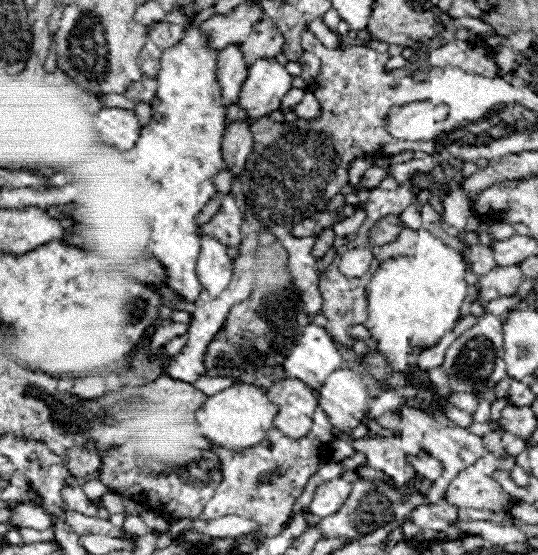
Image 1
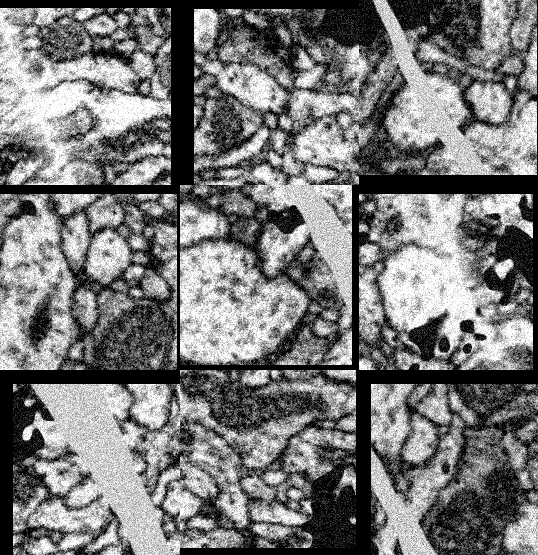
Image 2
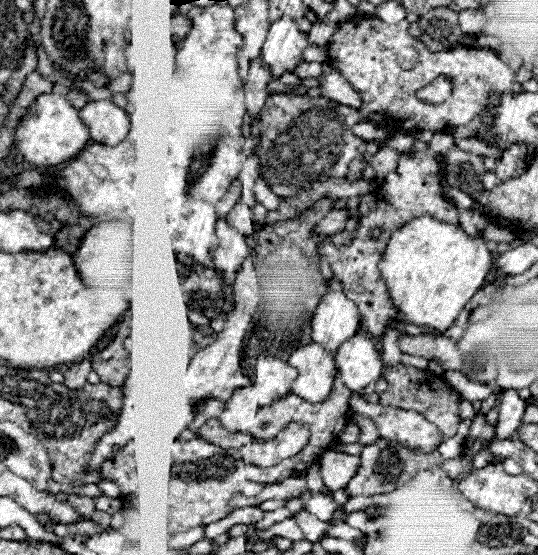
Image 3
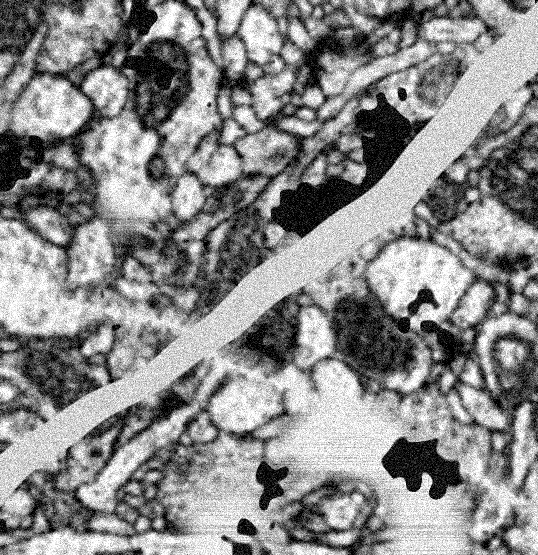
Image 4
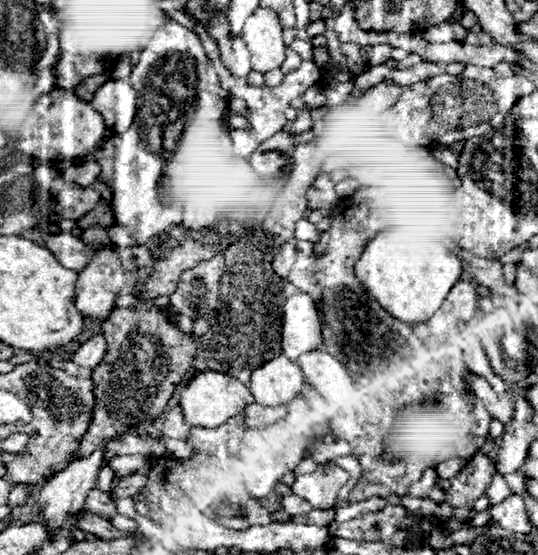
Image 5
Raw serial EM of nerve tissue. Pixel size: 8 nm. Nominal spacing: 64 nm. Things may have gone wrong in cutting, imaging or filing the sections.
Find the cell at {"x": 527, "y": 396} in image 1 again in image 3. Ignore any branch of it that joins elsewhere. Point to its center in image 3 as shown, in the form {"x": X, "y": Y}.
{"x": 512, "y": 406}

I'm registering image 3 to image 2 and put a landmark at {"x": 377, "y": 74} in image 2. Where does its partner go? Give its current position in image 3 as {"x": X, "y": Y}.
{"x": 5, "y": 89}

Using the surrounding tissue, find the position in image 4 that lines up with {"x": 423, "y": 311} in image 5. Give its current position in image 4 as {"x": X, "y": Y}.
{"x": 433, "y": 315}

